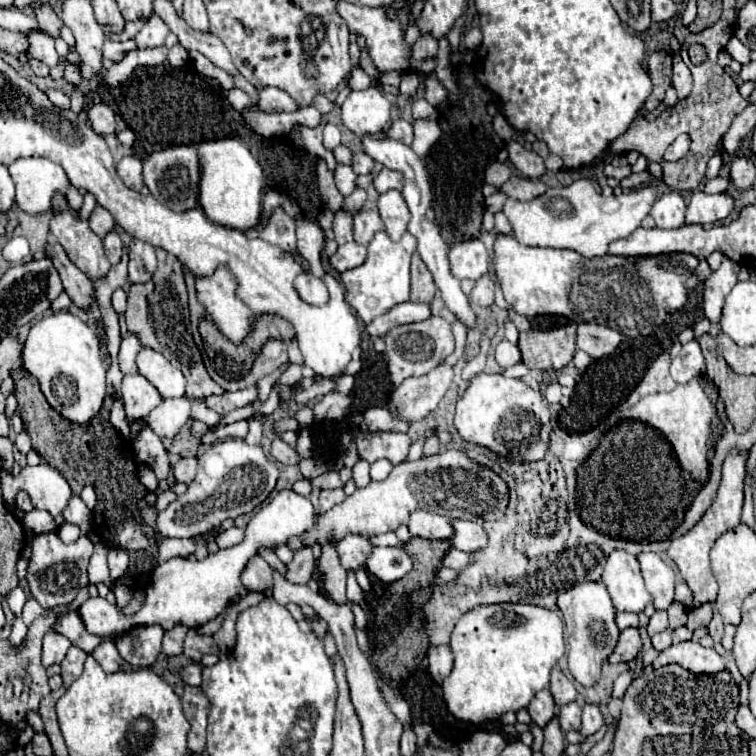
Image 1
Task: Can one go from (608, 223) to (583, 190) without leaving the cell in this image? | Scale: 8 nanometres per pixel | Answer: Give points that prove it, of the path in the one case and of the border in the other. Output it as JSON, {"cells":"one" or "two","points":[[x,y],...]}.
{"cells":"one","points":[[603,220]]}

